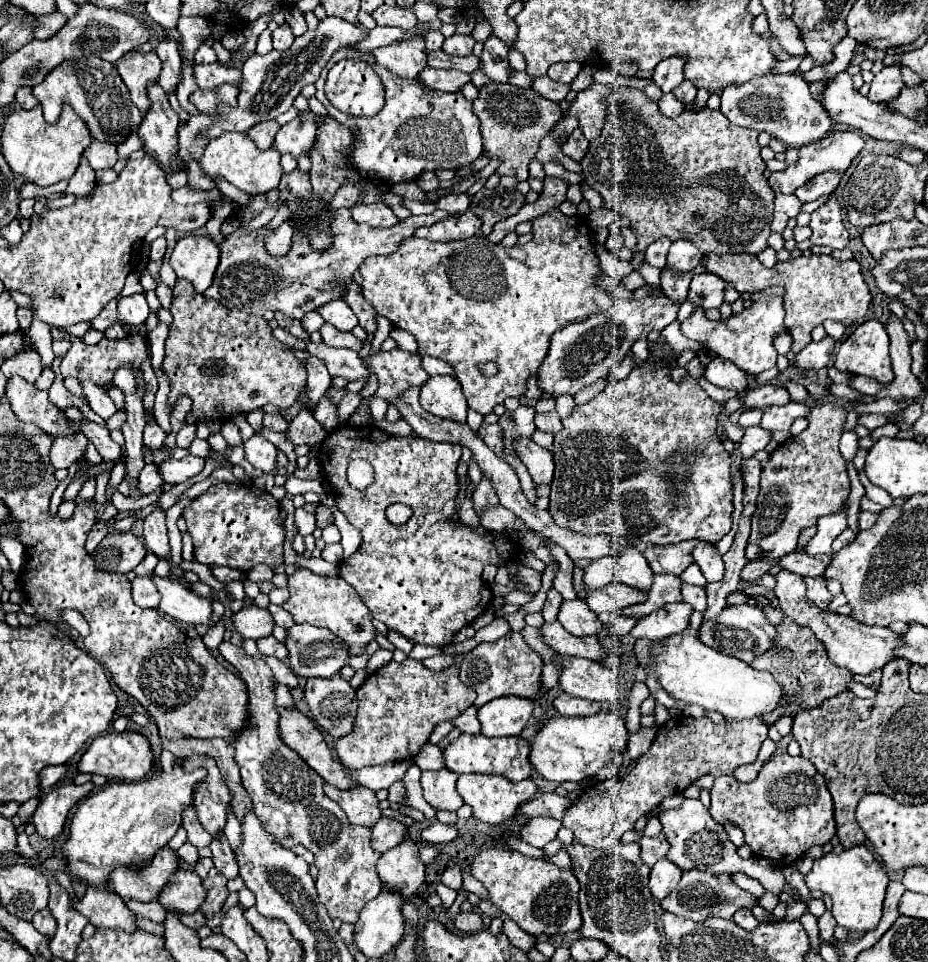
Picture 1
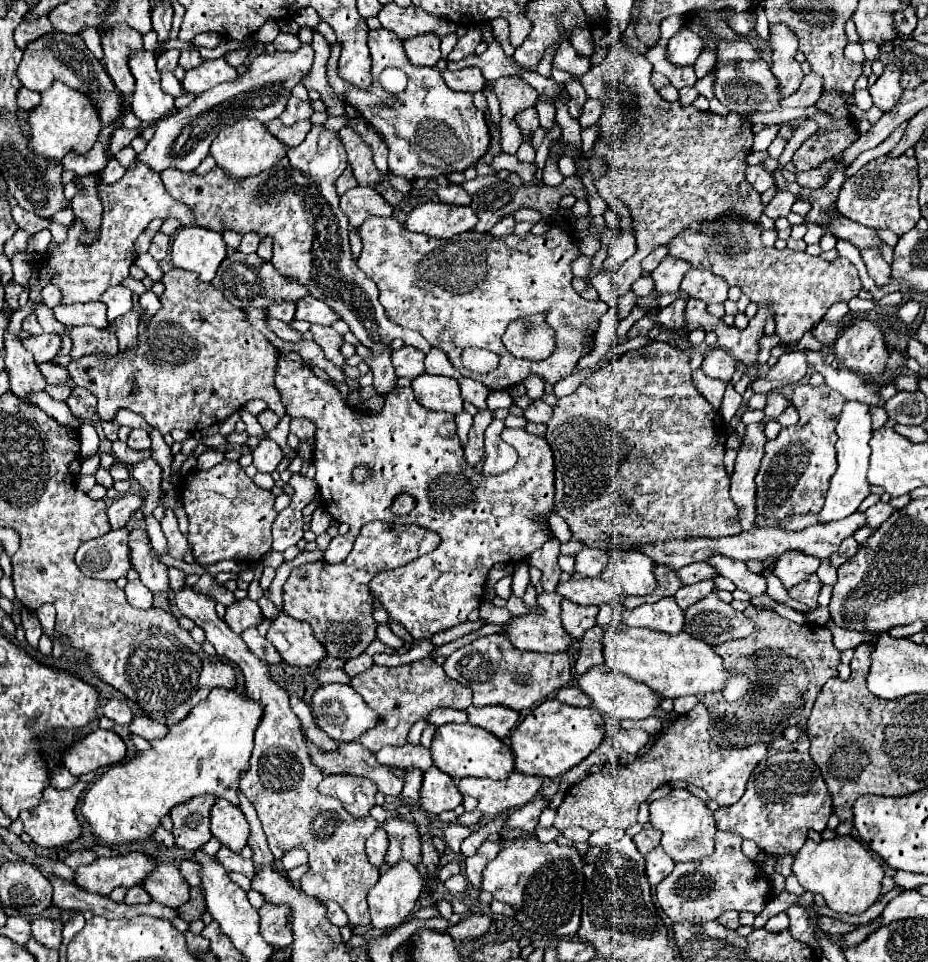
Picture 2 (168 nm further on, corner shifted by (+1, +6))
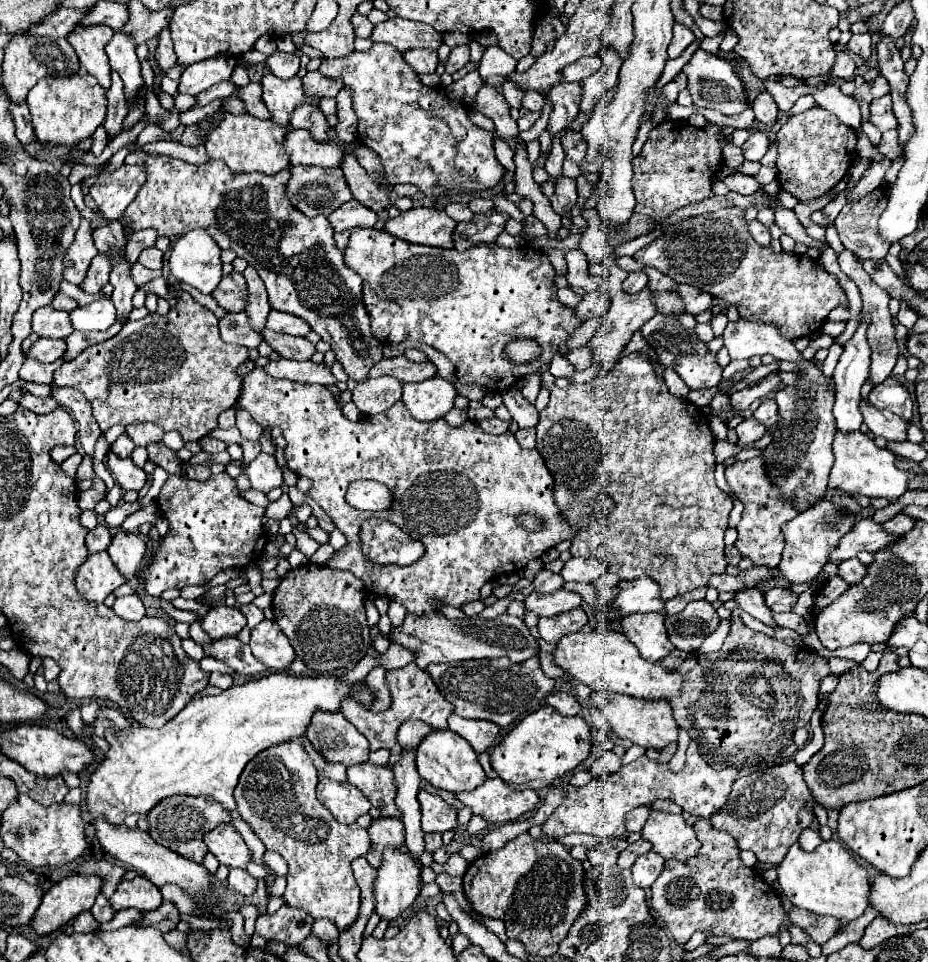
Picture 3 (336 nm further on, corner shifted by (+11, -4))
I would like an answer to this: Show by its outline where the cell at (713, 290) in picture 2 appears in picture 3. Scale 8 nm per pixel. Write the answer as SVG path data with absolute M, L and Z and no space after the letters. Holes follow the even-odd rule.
M686 284L678 286L678 294L682 296L682 300L686 304L686 312L694 314L694 316L700 314L700 312L704 312L706 308L710 308L712 300L714 300L708 292L702 292L700 288L690 288Z

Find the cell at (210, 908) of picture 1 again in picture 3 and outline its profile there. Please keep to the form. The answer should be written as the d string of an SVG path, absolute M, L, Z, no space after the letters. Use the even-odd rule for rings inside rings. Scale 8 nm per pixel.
M162 902L156 910L142 912L142 918L132 922L132 926L156 926L162 932L170 932L170 930L176 928L178 920L180 920L180 916L178 916L176 906L168 904L168 902Z

